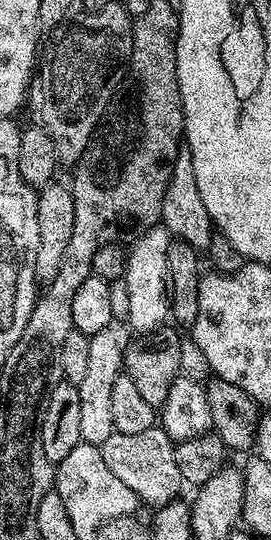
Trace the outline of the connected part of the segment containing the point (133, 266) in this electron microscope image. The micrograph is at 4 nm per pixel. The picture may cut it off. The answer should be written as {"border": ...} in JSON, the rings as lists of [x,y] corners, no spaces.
{"border":[[[163,224],[151,226],[142,237],[135,239],[128,250],[128,259],[124,262],[122,281],[126,284],[126,296],[130,296],[130,308],[127,325],[140,334],[156,330],[170,318],[170,283],[168,281],[168,261],[166,252],[174,241]]]}

